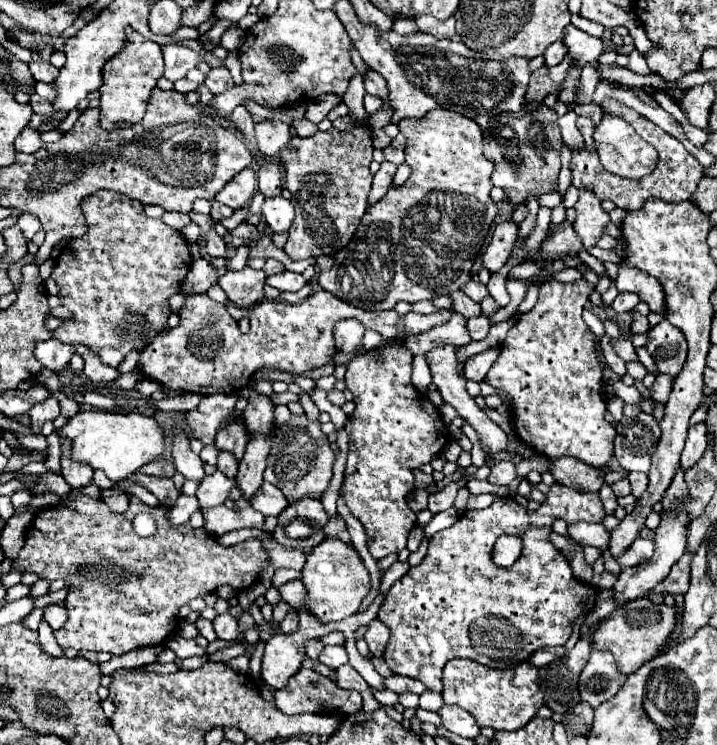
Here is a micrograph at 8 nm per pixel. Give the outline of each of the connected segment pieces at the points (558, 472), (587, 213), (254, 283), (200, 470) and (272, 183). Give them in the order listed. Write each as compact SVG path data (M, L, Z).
M576 458L550 460L550 474L556 478L556 482L582 492L598 492L604 486L606 472L608 468L586 466Z
M580 190L580 200L574 208L576 208L574 228L578 236L582 238L584 246L594 246L602 238L604 228L610 224L610 216L602 210L598 198L590 190Z
M244 268L238 272L226 272L224 276L220 276L218 284L232 304L236 304L238 308L250 308L264 300L266 274L262 270Z
M178 430L174 434L172 442L172 458L174 466L180 474L184 474L188 480L202 480L204 478L204 462L198 454L190 450L190 438L184 430Z
M276 162L260 166L260 170L258 170L258 188L266 198L280 196L282 180L280 180L280 168L278 168Z

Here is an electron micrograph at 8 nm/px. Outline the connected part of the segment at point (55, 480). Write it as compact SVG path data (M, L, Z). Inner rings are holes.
M42 474L32 494L40 494L40 492L56 492L60 496L66 496L68 492L72 492L72 488L66 486L66 480L60 474Z

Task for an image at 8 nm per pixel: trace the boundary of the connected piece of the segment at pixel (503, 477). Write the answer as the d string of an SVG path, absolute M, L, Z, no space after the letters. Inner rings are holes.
M500 460L492 466L492 472L488 476L488 482L490 484L496 484L496 486L506 486L510 484L512 480L516 478L516 468L512 462L506 462L506 460Z

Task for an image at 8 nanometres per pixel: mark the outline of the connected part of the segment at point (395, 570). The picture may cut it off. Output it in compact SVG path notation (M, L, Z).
M394 562L384 574L382 574L382 584L380 584L380 594L382 596L386 596L388 594L388 590L390 590L390 586L398 580L398 578L402 578L406 572L408 572L408 562Z

